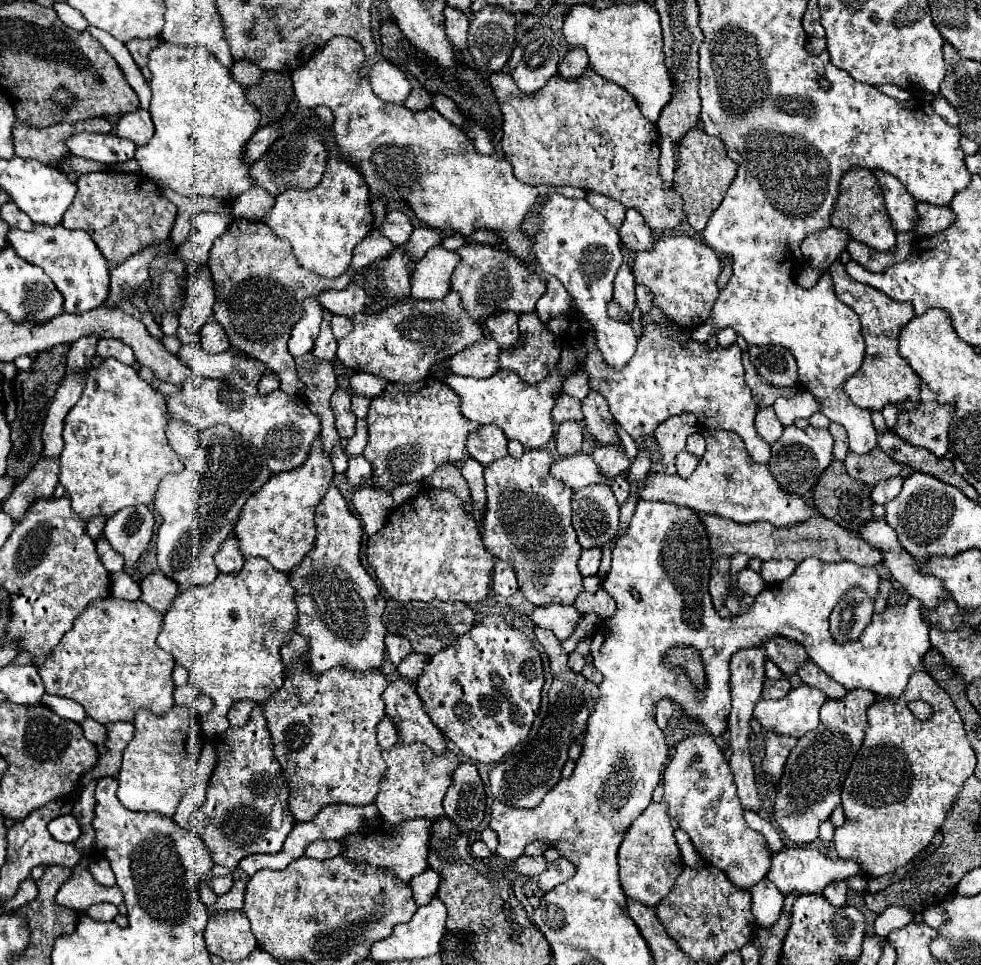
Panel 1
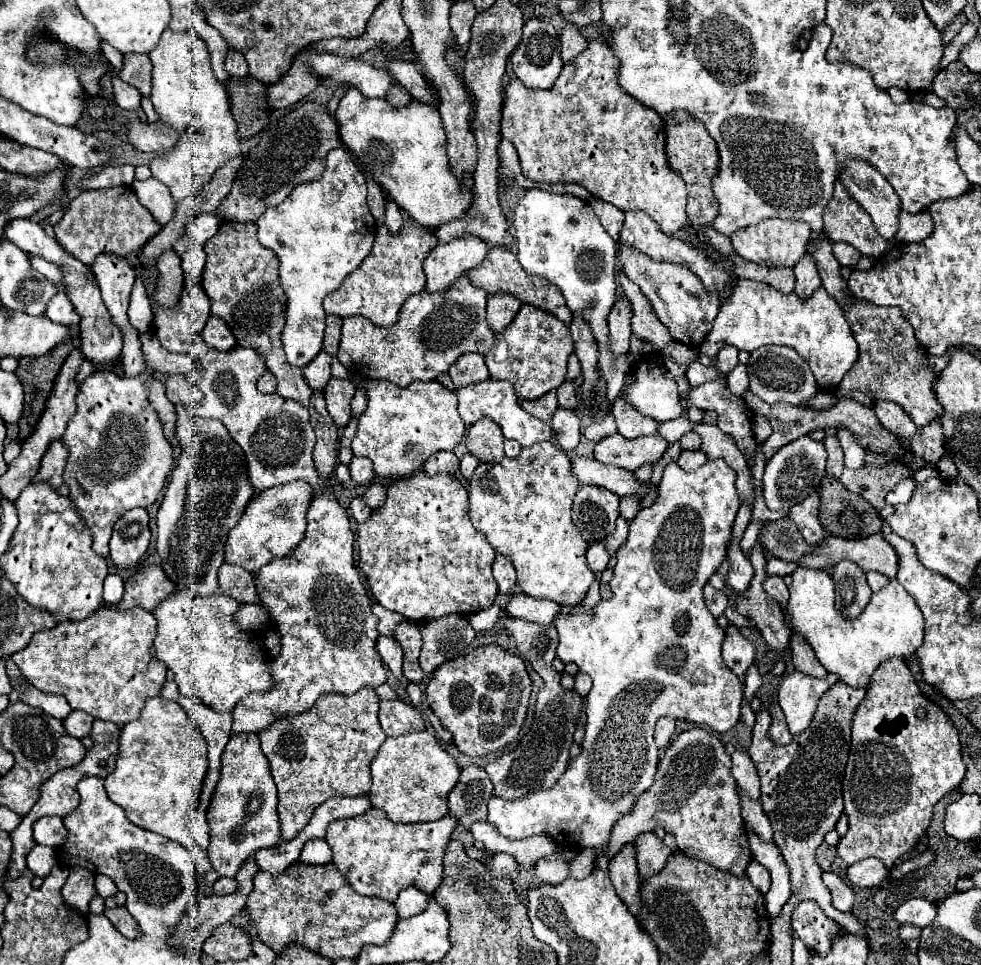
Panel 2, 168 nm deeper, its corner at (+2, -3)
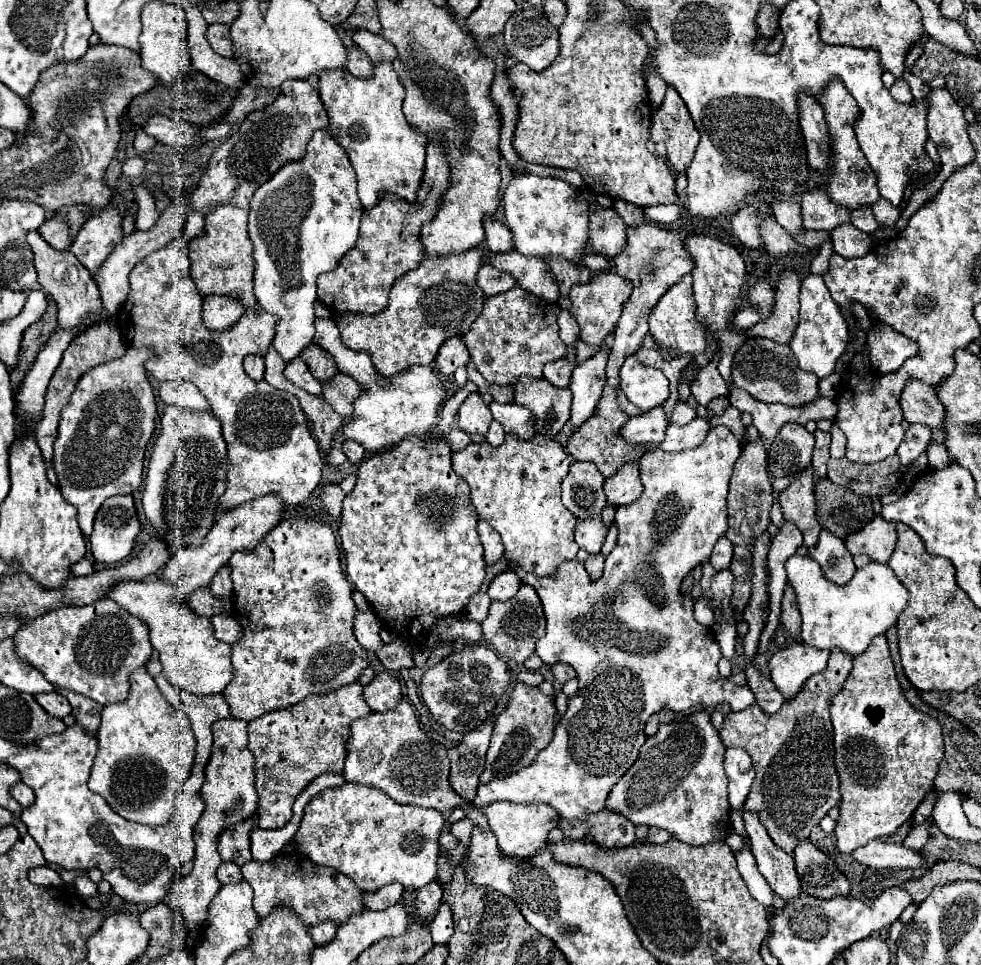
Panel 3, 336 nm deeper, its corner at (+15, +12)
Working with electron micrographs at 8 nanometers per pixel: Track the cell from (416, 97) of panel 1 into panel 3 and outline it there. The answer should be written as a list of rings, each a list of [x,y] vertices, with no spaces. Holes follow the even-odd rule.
[[[358,47],[348,49],[348,71],[354,77],[360,77],[360,79],[370,77],[372,75],[372,61],[370,61],[370,57]]]

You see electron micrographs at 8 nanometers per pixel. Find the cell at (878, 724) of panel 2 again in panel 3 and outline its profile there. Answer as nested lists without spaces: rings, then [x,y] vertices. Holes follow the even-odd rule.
[[[884,635],[872,639],[864,653],[854,657],[854,667],[844,681],[840,693],[832,699],[830,719],[834,725],[836,769],[840,775],[840,819],[836,823],[836,845],[840,853],[852,853],[864,847],[868,841],[892,835],[902,823],[912,819],[918,803],[934,789],[934,777],[938,775],[938,763],[944,757],[942,729],[938,721],[922,711],[916,711],[904,697],[896,671],[890,659],[888,643]]]

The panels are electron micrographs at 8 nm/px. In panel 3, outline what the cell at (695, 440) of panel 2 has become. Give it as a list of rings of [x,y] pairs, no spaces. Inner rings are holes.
[[[678,401],[678,403],[674,405],[674,409],[672,409],[672,423],[676,423],[676,425],[686,425],[686,423],[690,423],[694,417],[696,417],[696,409],[690,407],[690,405],[684,403],[684,401]]]

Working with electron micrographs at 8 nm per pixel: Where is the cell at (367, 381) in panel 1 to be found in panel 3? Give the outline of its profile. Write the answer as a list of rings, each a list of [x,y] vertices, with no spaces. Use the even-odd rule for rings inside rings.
[[[336,373],[330,381],[322,383],[324,399],[332,405],[336,413],[340,413],[346,419],[354,413],[354,401],[360,397],[360,389],[362,387],[344,373]]]

